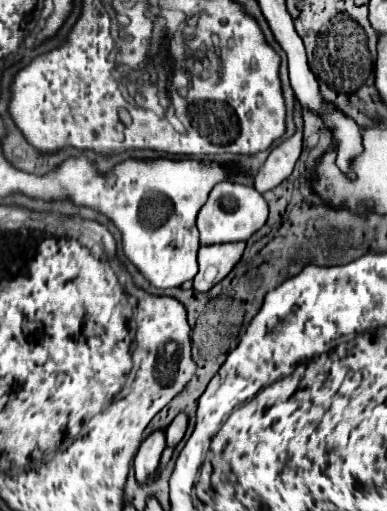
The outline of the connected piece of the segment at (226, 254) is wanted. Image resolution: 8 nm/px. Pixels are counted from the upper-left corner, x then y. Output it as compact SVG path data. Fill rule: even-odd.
M244 242L200 246L200 250L198 250L200 270L194 276L194 290L208 292L222 278L226 278L230 274L230 270L236 266L236 262L240 260L244 246L246 246Z

